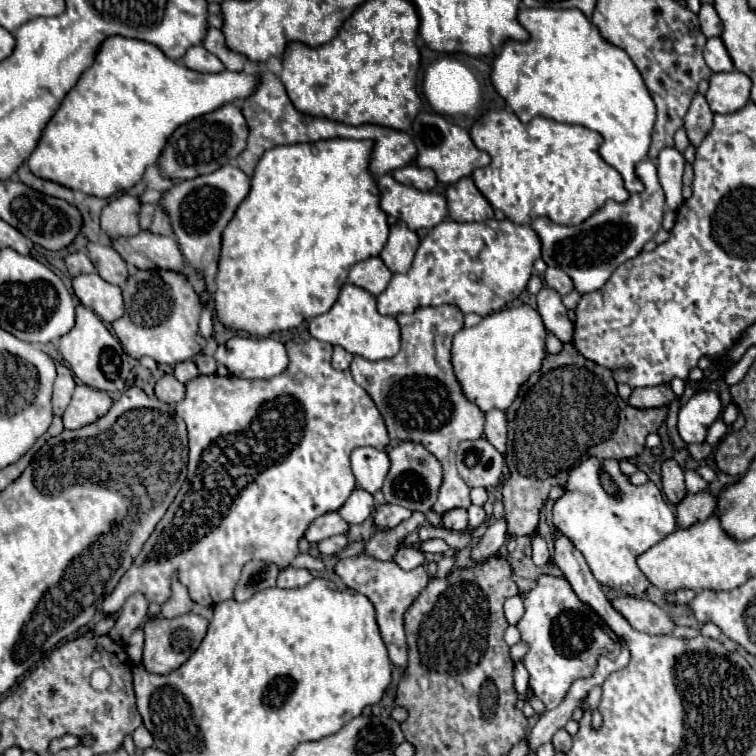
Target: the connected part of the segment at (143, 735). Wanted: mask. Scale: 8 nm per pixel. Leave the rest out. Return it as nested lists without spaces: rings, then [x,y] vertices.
[[[140,726],[140,728],[134,730],[132,740],[134,740],[134,744],[136,744],[138,750],[146,750],[146,748],[152,746],[152,736],[150,736],[150,732],[144,726]]]

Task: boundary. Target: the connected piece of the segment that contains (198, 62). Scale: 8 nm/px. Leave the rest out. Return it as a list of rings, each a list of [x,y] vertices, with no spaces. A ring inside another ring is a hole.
[[[192,46],[186,50],[182,64],[188,66],[190,70],[196,72],[222,72],[226,66],[214,56],[210,54],[204,46]]]

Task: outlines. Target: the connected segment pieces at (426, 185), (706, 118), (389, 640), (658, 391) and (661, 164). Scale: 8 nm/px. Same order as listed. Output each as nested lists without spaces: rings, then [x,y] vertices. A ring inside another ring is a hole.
[[[404,166],[404,168],[398,168],[392,172],[394,180],[398,180],[400,184],[406,184],[410,188],[416,188],[416,190],[422,190],[422,192],[428,192],[436,186],[436,176],[434,172],[426,170],[426,168],[418,168],[418,166]]]
[[[696,94],[690,108],[688,108],[688,114],[686,114],[686,122],[684,122],[684,128],[688,132],[688,138],[692,142],[692,146],[698,146],[704,136],[710,132],[712,128],[712,110],[708,108],[708,102],[702,94]]]
[[[358,554],[358,556],[352,556],[352,558],[340,560],[334,570],[336,570],[336,574],[342,578],[342,582],[348,588],[352,588],[352,590],[368,596],[368,600],[376,608],[376,620],[378,620],[382,638],[386,642],[386,648],[388,648],[388,654],[390,654],[392,664],[406,666],[408,652],[406,652],[406,636],[404,636],[404,612],[420,596],[422,588],[426,588],[426,584],[430,582],[426,568],[424,566],[418,566],[416,570],[406,572],[398,564],[378,562],[374,558],[368,558],[364,554]]]
[[[660,384],[654,388],[634,388],[628,398],[628,404],[634,408],[658,408],[670,404],[674,398],[676,396],[670,384]]]
[[[664,148],[658,156],[658,178],[666,194],[666,204],[676,210],[682,204],[682,172],[684,156],[676,148]]]

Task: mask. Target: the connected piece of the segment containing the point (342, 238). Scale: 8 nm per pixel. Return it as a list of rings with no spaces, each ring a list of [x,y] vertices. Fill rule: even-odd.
[[[332,138],[318,144],[274,146],[264,152],[252,176],[250,194],[222,232],[214,308],[216,318],[226,328],[260,338],[292,330],[304,320],[328,312],[346,284],[348,270],[356,262],[382,252],[388,240],[388,222],[380,210],[376,182],[368,172],[370,150],[370,140]]]

